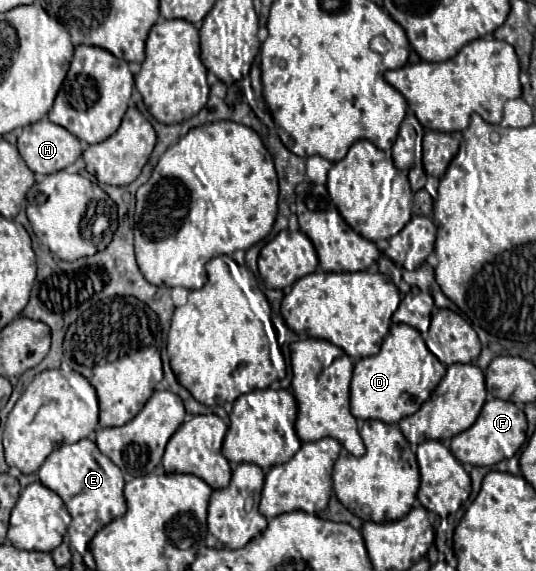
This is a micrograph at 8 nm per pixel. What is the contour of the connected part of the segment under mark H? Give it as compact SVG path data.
M48 117L22 129L18 135L18 151L26 165L40 175L62 171L82 155L78 137L50 123Z

